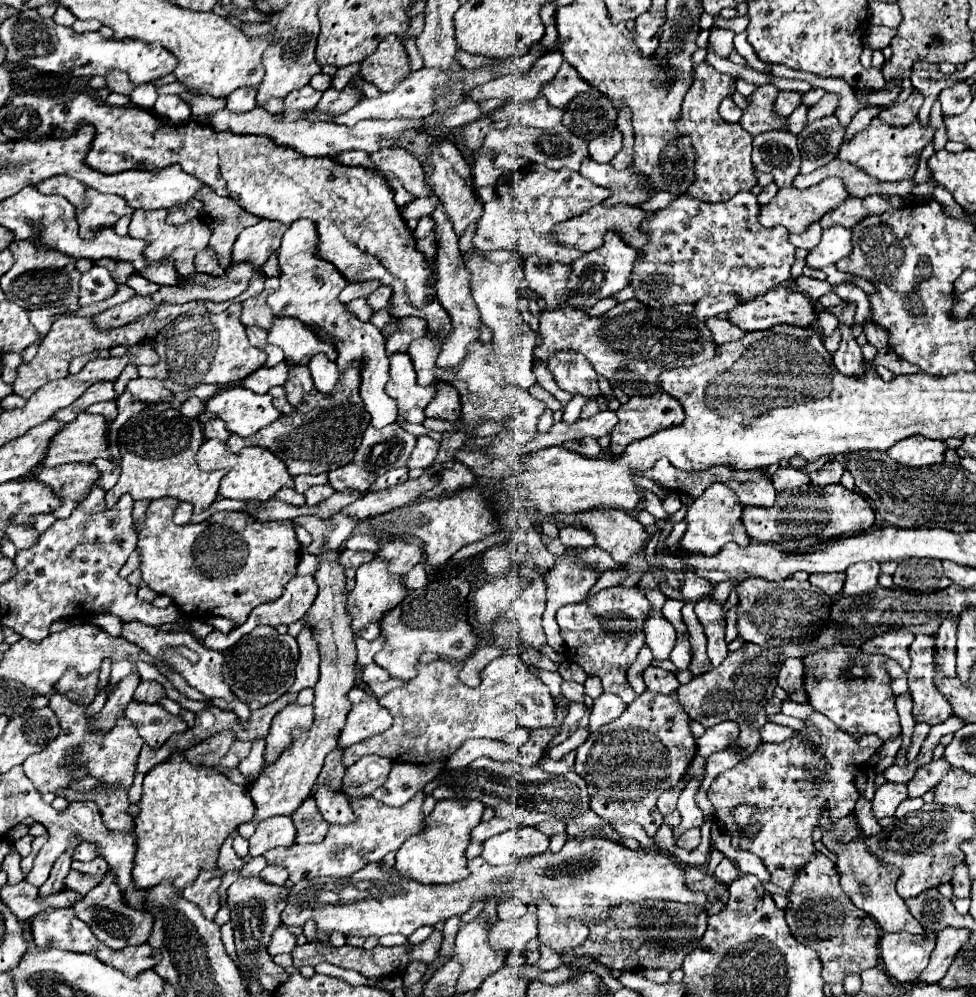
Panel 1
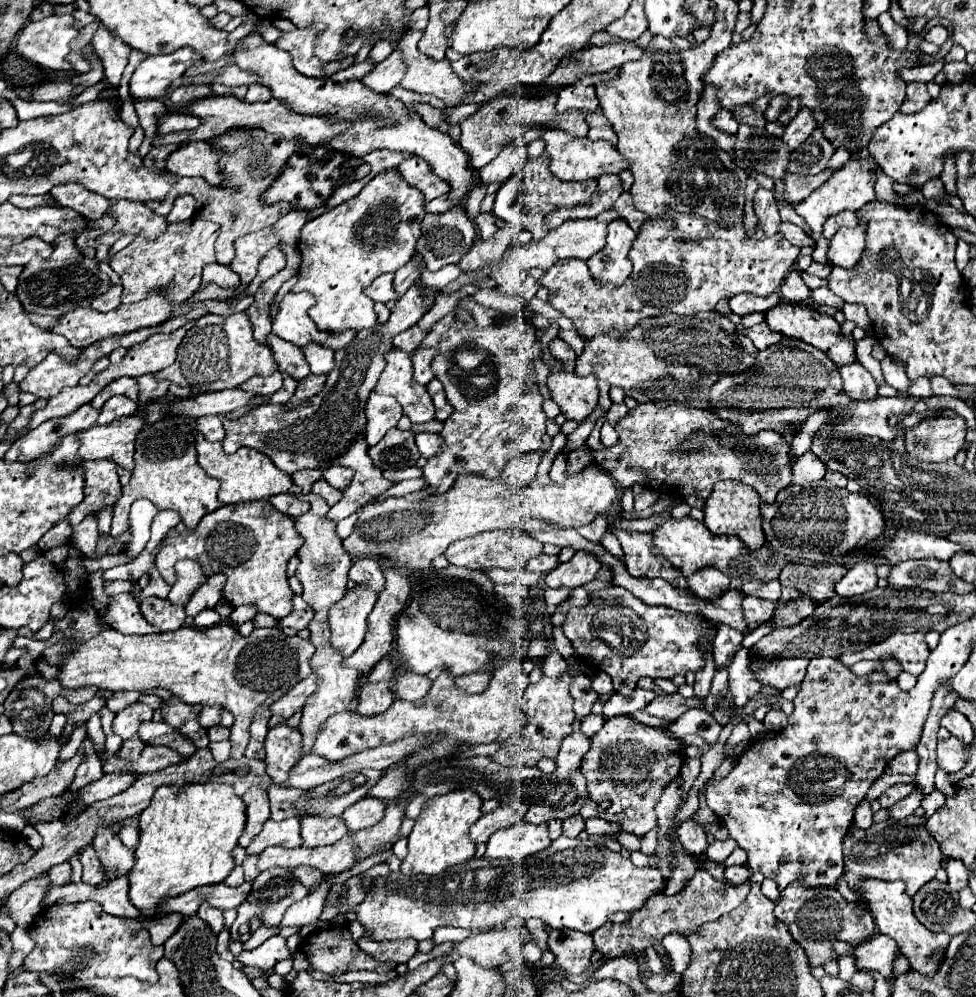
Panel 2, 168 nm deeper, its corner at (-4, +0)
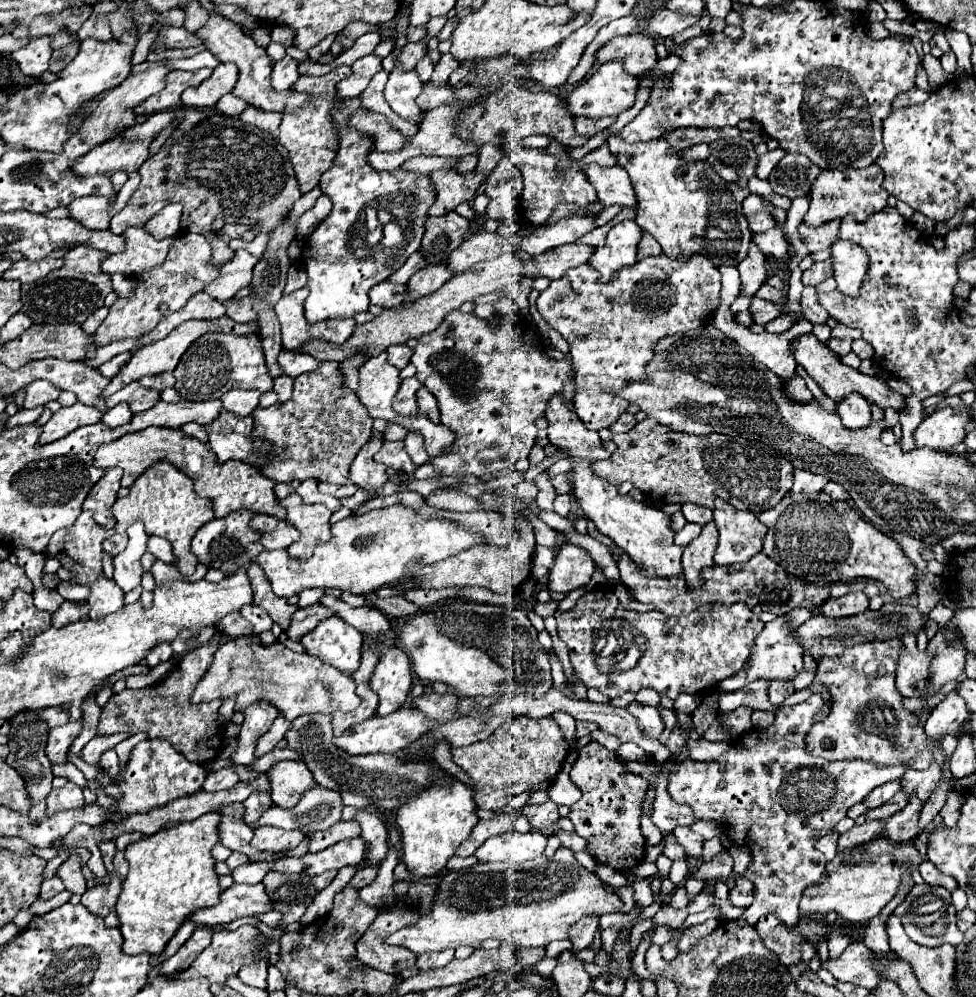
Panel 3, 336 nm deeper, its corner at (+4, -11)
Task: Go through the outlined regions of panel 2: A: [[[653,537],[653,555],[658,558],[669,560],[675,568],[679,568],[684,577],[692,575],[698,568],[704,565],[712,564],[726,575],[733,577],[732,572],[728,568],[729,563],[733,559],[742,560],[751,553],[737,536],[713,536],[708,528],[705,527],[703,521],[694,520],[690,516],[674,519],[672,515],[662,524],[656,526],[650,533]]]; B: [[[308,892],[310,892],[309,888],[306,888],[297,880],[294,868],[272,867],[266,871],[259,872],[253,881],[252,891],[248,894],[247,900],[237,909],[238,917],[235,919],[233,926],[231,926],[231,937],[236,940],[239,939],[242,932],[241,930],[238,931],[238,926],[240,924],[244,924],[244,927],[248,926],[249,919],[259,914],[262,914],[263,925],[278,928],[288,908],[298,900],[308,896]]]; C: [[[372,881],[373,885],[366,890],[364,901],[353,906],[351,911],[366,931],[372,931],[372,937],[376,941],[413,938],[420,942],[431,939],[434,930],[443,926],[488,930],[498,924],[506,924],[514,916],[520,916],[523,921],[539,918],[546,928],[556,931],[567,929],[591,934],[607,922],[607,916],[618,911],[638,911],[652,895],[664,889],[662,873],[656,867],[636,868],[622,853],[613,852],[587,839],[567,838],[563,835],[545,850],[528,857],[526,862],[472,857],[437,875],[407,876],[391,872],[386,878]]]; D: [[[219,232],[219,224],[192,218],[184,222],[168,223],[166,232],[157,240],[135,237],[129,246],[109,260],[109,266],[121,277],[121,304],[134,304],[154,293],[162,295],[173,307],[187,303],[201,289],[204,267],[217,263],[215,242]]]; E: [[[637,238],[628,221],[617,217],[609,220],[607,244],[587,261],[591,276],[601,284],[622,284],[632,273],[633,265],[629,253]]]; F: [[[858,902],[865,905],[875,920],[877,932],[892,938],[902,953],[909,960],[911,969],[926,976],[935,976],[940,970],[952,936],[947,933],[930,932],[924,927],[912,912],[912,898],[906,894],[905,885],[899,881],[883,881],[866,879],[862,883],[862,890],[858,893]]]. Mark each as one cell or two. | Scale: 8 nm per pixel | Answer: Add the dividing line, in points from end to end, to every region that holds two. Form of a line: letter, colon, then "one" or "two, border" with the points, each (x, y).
A: one
B: one
C: one
D: one
E: one
F: one

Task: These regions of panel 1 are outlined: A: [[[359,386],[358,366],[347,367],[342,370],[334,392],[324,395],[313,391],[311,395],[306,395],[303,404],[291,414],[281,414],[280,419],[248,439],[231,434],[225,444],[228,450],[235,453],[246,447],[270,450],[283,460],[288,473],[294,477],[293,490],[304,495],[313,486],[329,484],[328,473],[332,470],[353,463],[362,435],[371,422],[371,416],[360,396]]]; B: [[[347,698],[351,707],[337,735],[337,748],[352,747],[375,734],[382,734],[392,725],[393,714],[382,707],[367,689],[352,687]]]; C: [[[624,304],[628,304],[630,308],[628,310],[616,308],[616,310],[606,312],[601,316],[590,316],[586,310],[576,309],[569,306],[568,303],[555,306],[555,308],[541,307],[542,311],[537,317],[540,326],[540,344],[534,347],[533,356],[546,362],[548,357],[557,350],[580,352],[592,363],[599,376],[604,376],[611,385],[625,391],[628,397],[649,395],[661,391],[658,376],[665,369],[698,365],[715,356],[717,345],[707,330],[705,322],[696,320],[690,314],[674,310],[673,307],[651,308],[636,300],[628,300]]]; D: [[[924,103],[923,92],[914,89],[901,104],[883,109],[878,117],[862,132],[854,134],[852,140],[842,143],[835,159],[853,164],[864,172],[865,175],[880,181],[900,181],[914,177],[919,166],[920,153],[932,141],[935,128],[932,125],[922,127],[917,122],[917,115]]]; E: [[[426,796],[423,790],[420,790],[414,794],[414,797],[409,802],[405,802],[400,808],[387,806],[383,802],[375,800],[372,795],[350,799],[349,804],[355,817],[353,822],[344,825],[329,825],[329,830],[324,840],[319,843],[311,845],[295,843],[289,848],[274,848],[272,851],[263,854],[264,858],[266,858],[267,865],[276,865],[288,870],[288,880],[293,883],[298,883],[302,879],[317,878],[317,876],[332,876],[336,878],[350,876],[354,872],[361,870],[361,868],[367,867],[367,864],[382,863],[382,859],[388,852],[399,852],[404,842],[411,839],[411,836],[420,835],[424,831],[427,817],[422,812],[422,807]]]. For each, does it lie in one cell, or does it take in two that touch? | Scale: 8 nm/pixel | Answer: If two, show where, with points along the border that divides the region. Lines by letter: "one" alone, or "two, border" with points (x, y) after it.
A: two, border (327, 473), (300, 474), (294, 477)
B: one
C: one
D: two, border (878, 117), (881, 122), (895, 127), (905, 127), (912, 122), (916, 122)
E: one

